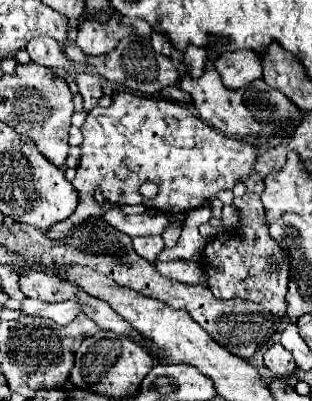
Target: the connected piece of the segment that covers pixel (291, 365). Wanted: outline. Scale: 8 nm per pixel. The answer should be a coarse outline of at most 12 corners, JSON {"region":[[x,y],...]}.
{"region":[[281,344],[269,346],[265,366],[275,378],[291,378],[295,360]]}

